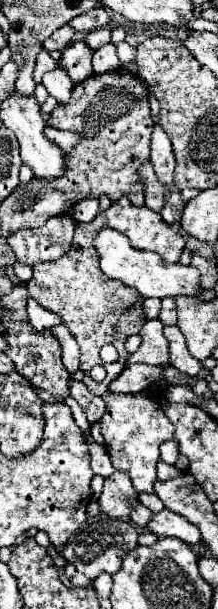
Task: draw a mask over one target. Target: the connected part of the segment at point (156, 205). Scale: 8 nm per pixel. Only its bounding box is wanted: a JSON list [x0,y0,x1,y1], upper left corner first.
[144,189,168,213]

